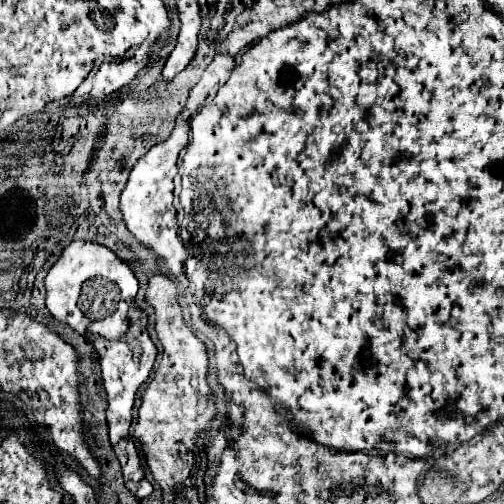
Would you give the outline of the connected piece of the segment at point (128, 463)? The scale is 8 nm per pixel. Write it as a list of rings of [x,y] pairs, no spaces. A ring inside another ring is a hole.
[[[72,241],[72,245],[64,249],[62,257],[48,271],[44,283],[48,291],[46,307],[52,317],[68,323],[74,331],[84,335],[100,355],[104,389],[108,393],[106,419],[110,427],[110,443],[122,465],[126,487],[136,497],[148,497],[152,493],[152,485],[145,477],[134,439],[130,439],[136,391],[148,379],[158,353],[146,331],[148,317],[136,305],[140,283],[134,277],[132,269],[124,261],[120,261],[116,253],[88,241]]]

